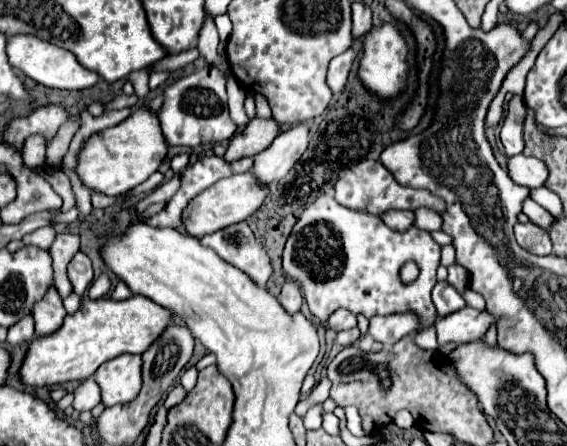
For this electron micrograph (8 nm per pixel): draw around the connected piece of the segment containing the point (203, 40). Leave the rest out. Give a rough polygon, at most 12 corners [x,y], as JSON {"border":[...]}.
{"border":[[205,20],[197,50],[209,64],[228,69],[226,55],[218,53],[215,22]]}

